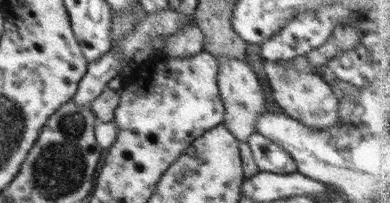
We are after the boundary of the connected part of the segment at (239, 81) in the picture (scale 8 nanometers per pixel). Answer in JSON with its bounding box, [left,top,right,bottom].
[217,57,266,142]

